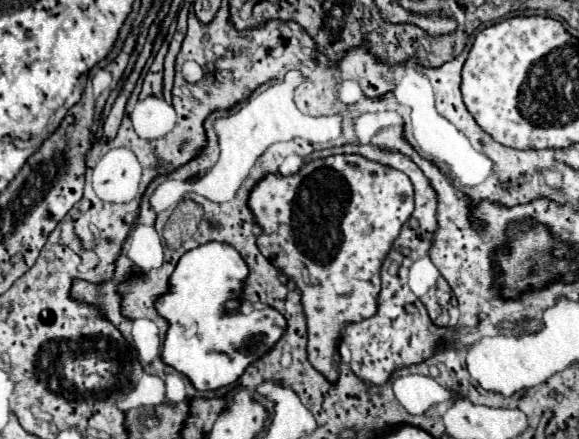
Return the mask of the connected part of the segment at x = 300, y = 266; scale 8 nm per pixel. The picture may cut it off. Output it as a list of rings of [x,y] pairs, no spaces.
[[[336,154],[314,158],[296,174],[266,174],[254,184],[248,208],[260,226],[256,244],[260,252],[298,288],[308,320],[308,360],[330,384],[338,380],[334,354],[344,326],[366,320],[378,310],[380,266],[400,234],[402,224],[414,210],[414,188],[410,178],[390,166],[372,162],[358,154]]]

